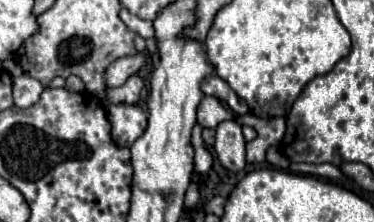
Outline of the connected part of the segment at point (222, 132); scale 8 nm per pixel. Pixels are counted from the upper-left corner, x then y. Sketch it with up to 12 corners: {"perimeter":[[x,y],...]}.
{"perimeter":[[236,121],[216,127],[214,151],[224,169],[246,167],[246,141]]}

